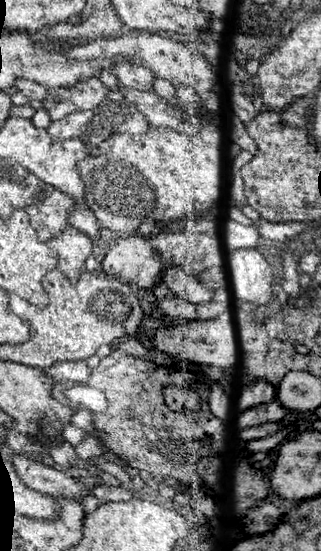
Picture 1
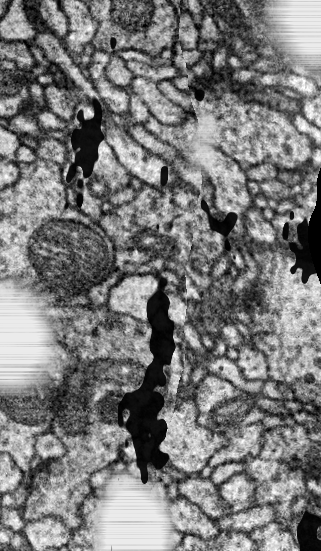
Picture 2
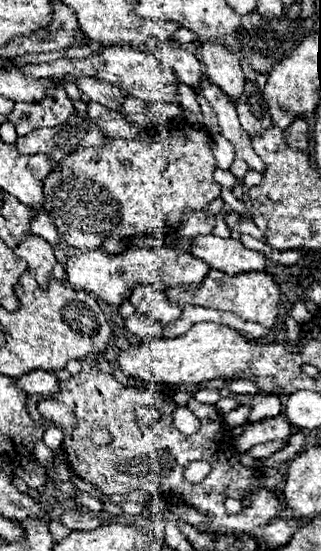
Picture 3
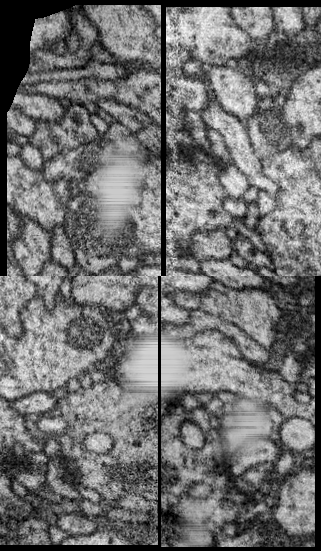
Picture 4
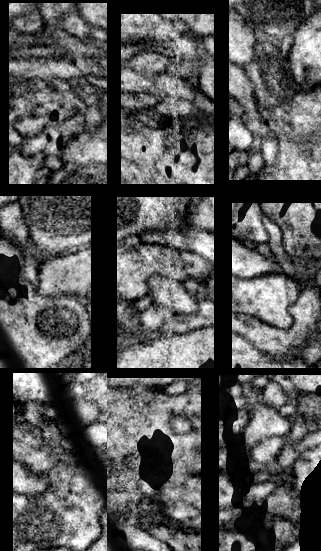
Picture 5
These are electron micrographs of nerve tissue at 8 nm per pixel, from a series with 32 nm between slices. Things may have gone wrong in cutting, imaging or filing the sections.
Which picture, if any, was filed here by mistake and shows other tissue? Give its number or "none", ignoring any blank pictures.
2

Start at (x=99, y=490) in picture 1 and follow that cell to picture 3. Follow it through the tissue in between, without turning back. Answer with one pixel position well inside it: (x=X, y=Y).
(x=77, y=522)

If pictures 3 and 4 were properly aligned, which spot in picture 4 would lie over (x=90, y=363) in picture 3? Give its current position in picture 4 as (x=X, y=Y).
(x=92, y=375)

